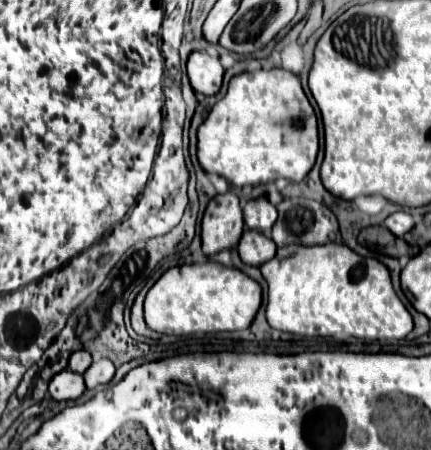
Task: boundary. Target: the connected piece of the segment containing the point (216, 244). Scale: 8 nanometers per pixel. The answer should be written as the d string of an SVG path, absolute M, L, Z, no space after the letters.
M233 190L217 194L215 198L209 200L201 220L203 252L207 256L213 256L223 248L237 246L244 226L239 196Z

